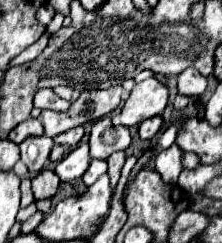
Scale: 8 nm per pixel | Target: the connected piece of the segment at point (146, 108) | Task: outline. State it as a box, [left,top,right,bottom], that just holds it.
[119,78,169,128]

